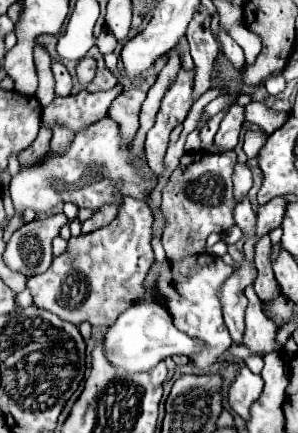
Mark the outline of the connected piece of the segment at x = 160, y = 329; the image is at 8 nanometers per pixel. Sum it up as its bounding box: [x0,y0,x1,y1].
[104,299,204,371]

